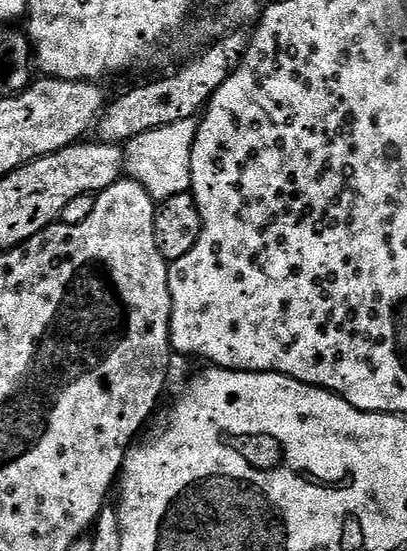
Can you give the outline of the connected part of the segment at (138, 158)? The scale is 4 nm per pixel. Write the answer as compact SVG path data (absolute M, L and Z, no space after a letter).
M196 118L178 120L178 124L166 124L132 139L126 146L126 174L133 182L140 182L154 200L186 194L192 188L190 156L194 148L194 136L198 125Z

